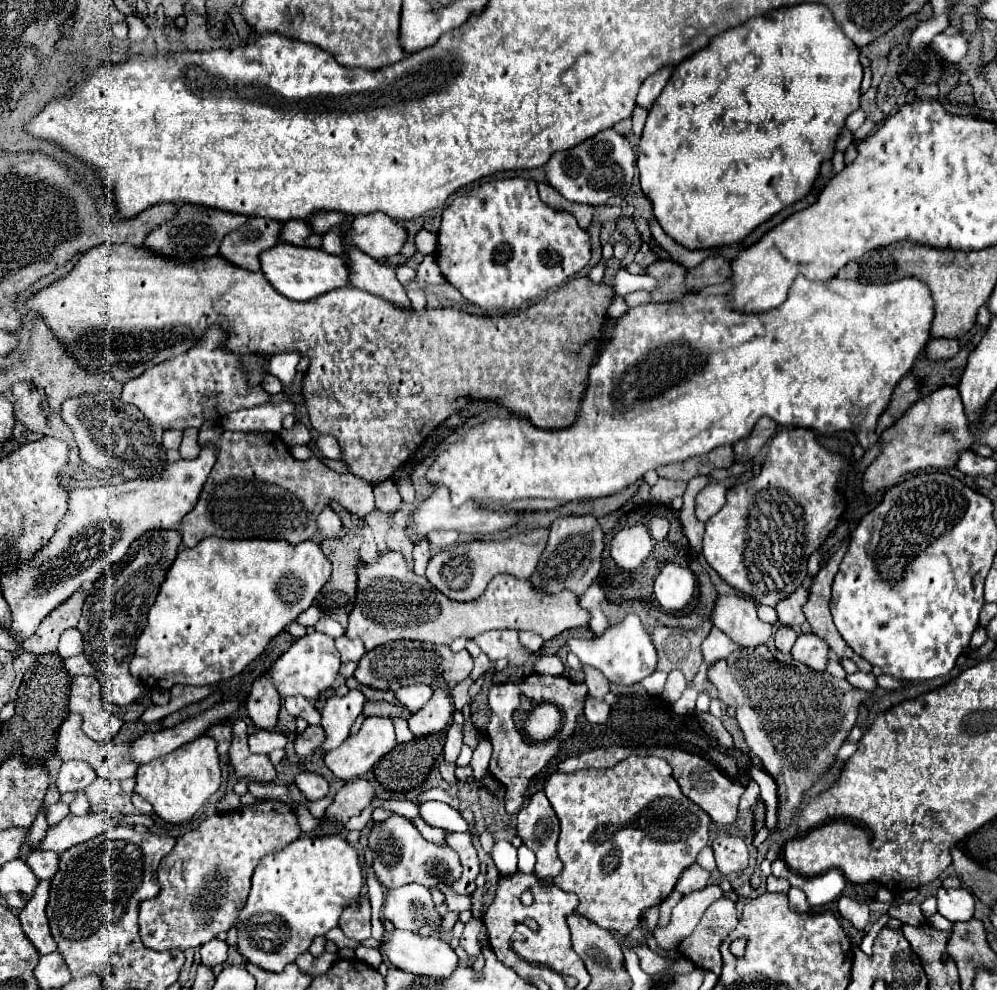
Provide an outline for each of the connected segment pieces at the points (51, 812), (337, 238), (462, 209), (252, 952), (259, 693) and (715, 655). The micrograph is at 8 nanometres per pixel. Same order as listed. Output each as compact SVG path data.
M65 803L51 805L51 807L47 809L47 821L49 821L49 825L57 825L57 821L61 821L67 813L69 813L69 807L67 807Z
M331 227L325 235L323 235L323 251L329 251L333 255L345 255L343 247L341 247L341 227Z
M523 177L497 179L473 187L467 195L457 197L445 211L439 227L439 245L435 261L443 277L457 287L465 299L483 311L511 311L541 293L559 287L569 277L577 275L591 259L589 235L579 227L569 211L559 211L545 205L539 197L537 183Z
M339 835L321 837L321 839L301 837L289 843L289 847L265 857L265 861L257 865L249 899L245 903L245 909L241 909L241 917L237 919L237 925L235 925L239 931L237 933L239 953L247 961L267 971L279 973L287 963L293 963L297 955L307 951L317 935L325 935L327 931L339 925L339 917L343 909L359 899L363 885L365 885L365 879L359 863L359 853L343 837Z
M265 677L257 679L253 685L253 693L247 699L247 713L249 719L255 723L255 727L271 731L277 725L279 707L281 707L281 697L275 685Z
M713 627L709 637L703 641L701 649L703 649L703 661L707 663L707 667L713 667L721 659L727 659L731 653L735 653L739 647L733 645L733 641L729 641L729 637L721 633L721 629Z

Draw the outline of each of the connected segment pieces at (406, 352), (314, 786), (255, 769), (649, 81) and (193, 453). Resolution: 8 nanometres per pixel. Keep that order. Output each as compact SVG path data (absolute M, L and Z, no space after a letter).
M103 243L103 245L97 245L89 251L85 251L81 255L81 259L77 261L77 265L65 277L61 277L59 281L51 283L45 289L39 289L35 295L31 295L25 303L25 307L43 317L45 325L51 329L55 339L81 365L81 369L85 369L89 373L99 371L103 375L113 377L117 383L127 383L129 379L139 377L145 369L153 367L153 365L159 365L167 359L173 359L175 355L183 353L185 349L191 349L199 341L203 329L207 329L211 323L221 323L225 327L225 331L229 335L227 345L235 353L263 353L263 355L269 353L269 355L275 355L275 353L283 353L283 351L299 351L301 355L311 359L311 365L309 365L307 375L303 379L303 395L305 395L305 405L309 409L309 419L311 419L313 429L317 429L323 435L333 435L339 441L339 445L343 449L343 461L349 463L353 475L357 475L361 479L367 479L371 483L379 483L379 481L389 479L395 473L395 469L411 457L411 453L419 447L419 443L435 427L439 427L455 411L463 409L471 399L501 401L501 405L507 407L511 413L527 417L533 425L537 425L541 429L565 429L565 427L573 425L573 421L577 417L577 411L581 407L581 399L583 399L585 389L587 389L587 373L589 373L589 367L591 367L591 363L597 355L599 333L601 333L601 325L605 321L605 311L611 305L611 299L613 299L613 293L611 293L609 285L591 283L587 277L577 277L577 279L571 279L569 283L565 283L561 289L549 293L539 303L527 307L525 311L519 311L517 315L505 315L505 317L475 317L475 315L461 313L461 311L455 311L455 309L425 309L425 311L407 313L407 311L401 311L401 309L393 307L387 301L383 301L381 297L359 291L353 285L349 285L349 289L337 289L337 293L327 293L325 297L315 297L313 301L293 301L293 299L287 299L281 293L277 293L261 271L259 273L245 271L241 267L235 267L233 263L229 263L221 255L185 263L185 261L169 259L165 255L161 257L153 249Z
M299 773L295 777L295 785L299 787L299 791L309 799L309 801L317 801L317 799L323 799L327 797L329 793L329 783L317 775L317 773Z
M229 719L229 727L233 733L229 763L237 775L237 779L249 779L255 783L271 783L275 781L275 767L267 755L253 755L247 747L247 723L243 719Z
M667 65L667 67L661 67L657 73L653 73L651 77L647 77L639 89L637 103L645 109L651 109L651 105L655 103L655 99L661 95L663 87L667 85L671 73L673 73L673 65Z
M185 429L183 431L183 441L181 441L181 447L179 447L179 453L183 459L193 459L197 457L201 445L199 445L199 439L197 439L199 431L197 429Z

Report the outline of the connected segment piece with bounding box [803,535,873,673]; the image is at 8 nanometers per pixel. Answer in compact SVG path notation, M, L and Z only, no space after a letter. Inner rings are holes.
M849 535L841 541L839 549L835 553L829 555L827 563L821 567L821 571L817 573L817 577L813 579L813 585L809 589L809 601L805 603L805 617L813 629L815 635L819 635L821 639L827 641L829 649L833 649L839 657L845 657L845 659L851 659L859 671L863 673L871 673L873 667L863 659L859 657L845 641L843 637L839 635L835 623L833 623L833 617L831 617L831 611L829 611L829 599L831 599L831 585L833 585L833 579L837 575L837 569L839 569L839 563L845 555L849 547Z

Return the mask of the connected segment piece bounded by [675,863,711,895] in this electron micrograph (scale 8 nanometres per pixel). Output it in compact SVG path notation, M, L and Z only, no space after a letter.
M693 863L689 869L685 869L685 873L681 873L675 889L679 893L683 893L683 895L687 895L691 891L699 891L699 889L703 889L707 885L709 877L711 877L709 871L701 869L697 863Z

